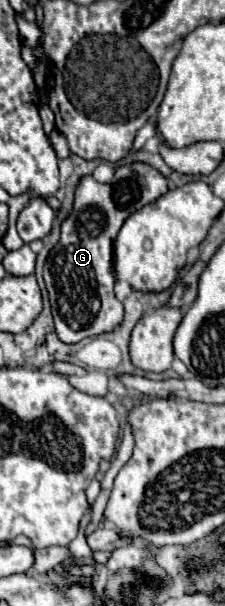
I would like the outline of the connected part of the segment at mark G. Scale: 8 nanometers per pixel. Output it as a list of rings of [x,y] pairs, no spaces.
[[[141,162],[119,166],[109,184],[99,184],[93,176],[83,176],[79,180],[73,210],[61,224],[61,238],[49,252],[43,272],[55,330],[63,342],[75,344],[83,338],[111,332],[121,324],[123,304],[113,292],[113,240],[127,216],[151,200],[157,200],[167,190],[167,178],[153,166]]]

